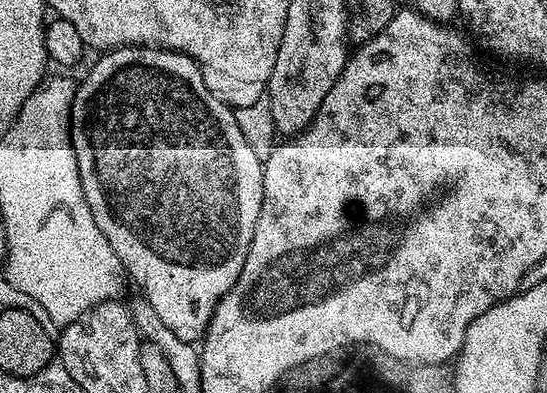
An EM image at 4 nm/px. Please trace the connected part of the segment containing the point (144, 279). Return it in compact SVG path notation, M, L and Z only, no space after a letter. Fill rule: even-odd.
M114 47L111 51L98 54L93 68L85 75L85 80L77 83L77 92L73 98L73 108L69 114L69 140L73 142L73 152L77 158L79 181L83 197L99 225L99 233L107 237L107 245L115 249L125 274L141 286L140 294L159 313L159 321L175 333L184 343L196 344L209 326L209 318L219 301L235 285L239 273L243 273L243 261L251 249L251 237L255 237L255 221L263 205L263 159L247 145L247 140L236 124L234 108L224 103L207 89L199 65L190 55L182 51L172 51L166 47Z

